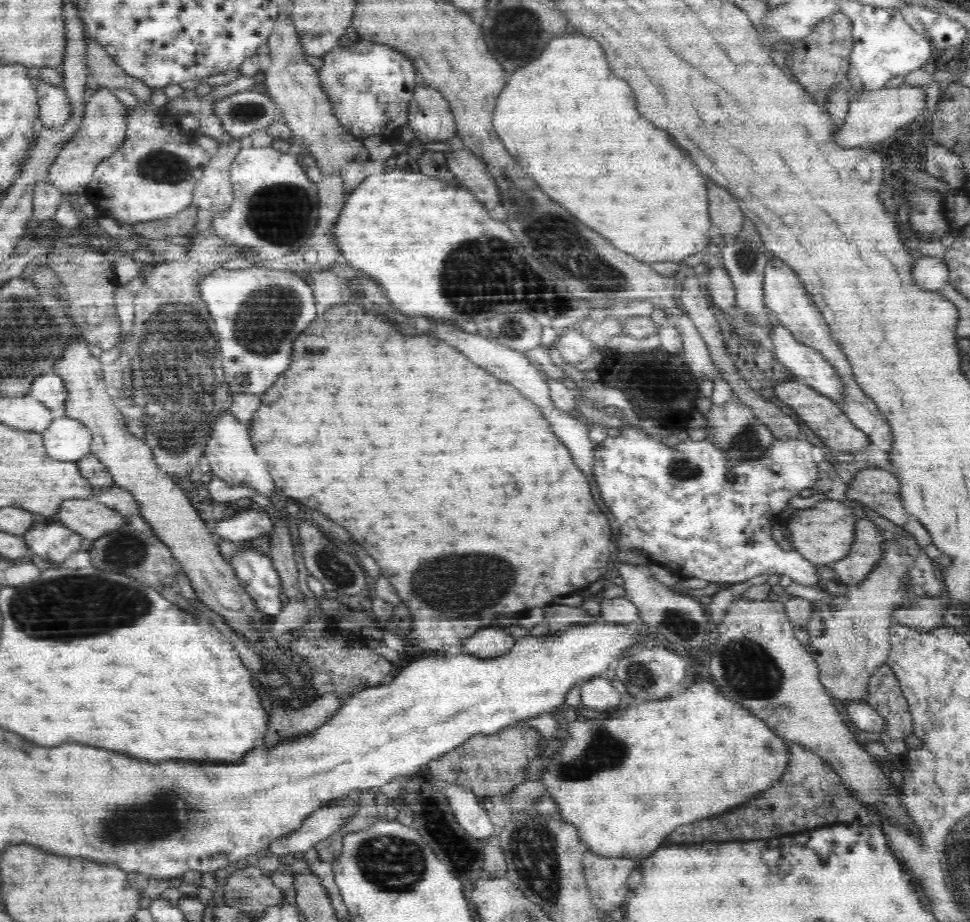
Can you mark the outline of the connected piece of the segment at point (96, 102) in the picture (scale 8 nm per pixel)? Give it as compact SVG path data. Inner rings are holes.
M100 87L91 93L91 97L85 104L84 118L80 128L75 136L60 149L54 162L50 165L46 176L47 181L63 192L65 197L69 194L86 193L97 164L114 154L126 139L129 110L116 100L116 96L107 87Z

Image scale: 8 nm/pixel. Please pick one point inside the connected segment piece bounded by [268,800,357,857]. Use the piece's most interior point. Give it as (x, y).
(319, 826)

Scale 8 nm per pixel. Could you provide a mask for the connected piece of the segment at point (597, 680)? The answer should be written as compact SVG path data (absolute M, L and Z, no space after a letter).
M608 676L592 677L581 684L581 704L592 710L602 711L619 709L622 694L612 685Z

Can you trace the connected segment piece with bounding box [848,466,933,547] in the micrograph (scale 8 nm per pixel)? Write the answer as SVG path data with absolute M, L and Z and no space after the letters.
M880 467L860 470L848 490L848 498L858 500L858 506L866 506L912 533L918 546L933 544L925 526L902 505L898 479Z

